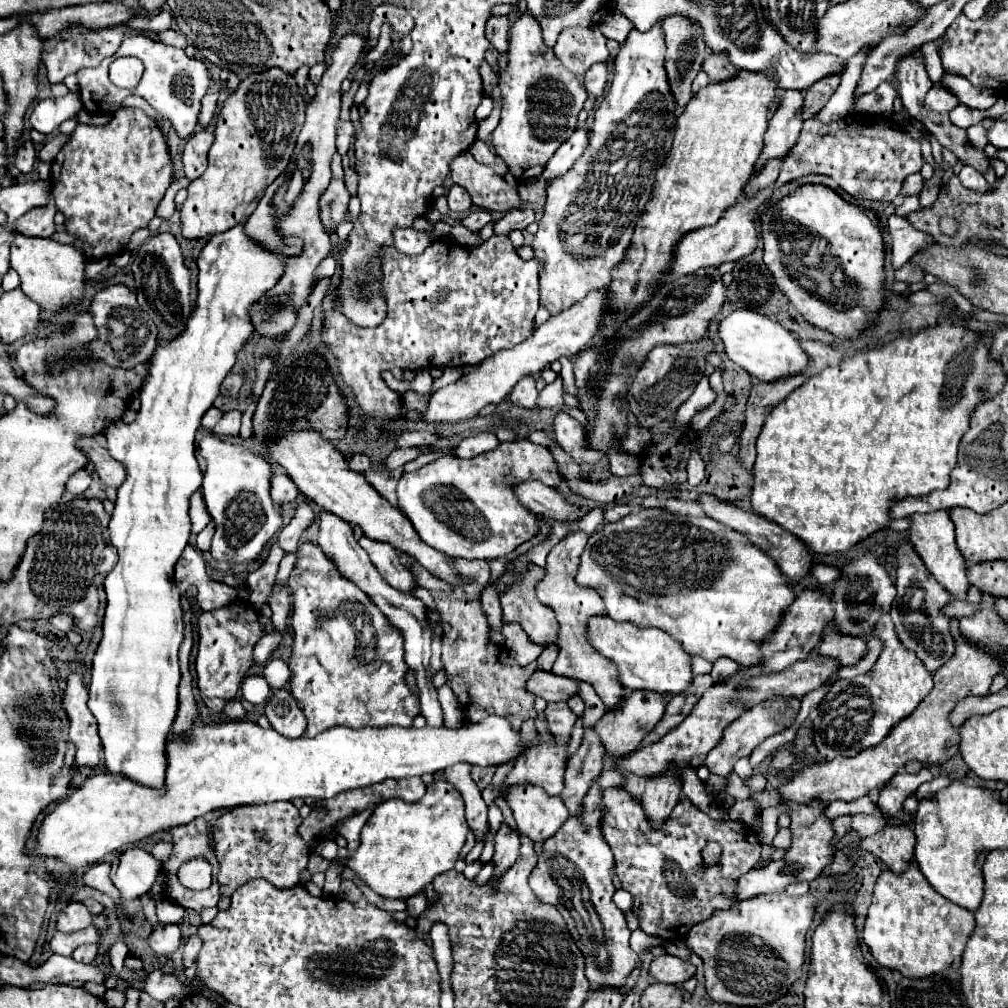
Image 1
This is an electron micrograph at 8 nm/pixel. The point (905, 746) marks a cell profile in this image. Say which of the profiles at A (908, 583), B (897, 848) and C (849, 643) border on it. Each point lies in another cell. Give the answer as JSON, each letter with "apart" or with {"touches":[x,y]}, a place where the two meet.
{"A":{"touches":[948,658]},"B":"apart","C":"apart"}

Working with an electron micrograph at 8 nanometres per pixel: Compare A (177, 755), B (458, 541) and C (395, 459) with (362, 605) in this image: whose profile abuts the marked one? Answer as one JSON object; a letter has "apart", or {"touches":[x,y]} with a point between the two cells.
{"A":{"touches":[357,728]},"B":"apart","C":"apart"}

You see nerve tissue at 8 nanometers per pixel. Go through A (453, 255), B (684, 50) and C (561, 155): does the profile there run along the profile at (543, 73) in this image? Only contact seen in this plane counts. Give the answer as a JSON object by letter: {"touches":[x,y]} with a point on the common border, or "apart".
{"A":"apart","B":"apart","C":{"touches":[556,150]}}

